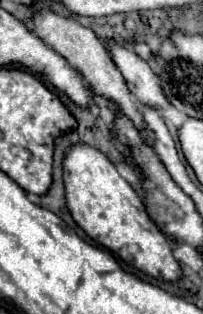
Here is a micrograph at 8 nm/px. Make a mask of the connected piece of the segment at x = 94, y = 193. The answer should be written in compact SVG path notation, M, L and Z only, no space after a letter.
M84 143L72 145L64 159L66 203L72 219L88 237L110 249L126 265L140 269L152 279L180 281L182 269L172 255L166 235L150 219L146 205L136 191L122 179L114 163L94 147Z

